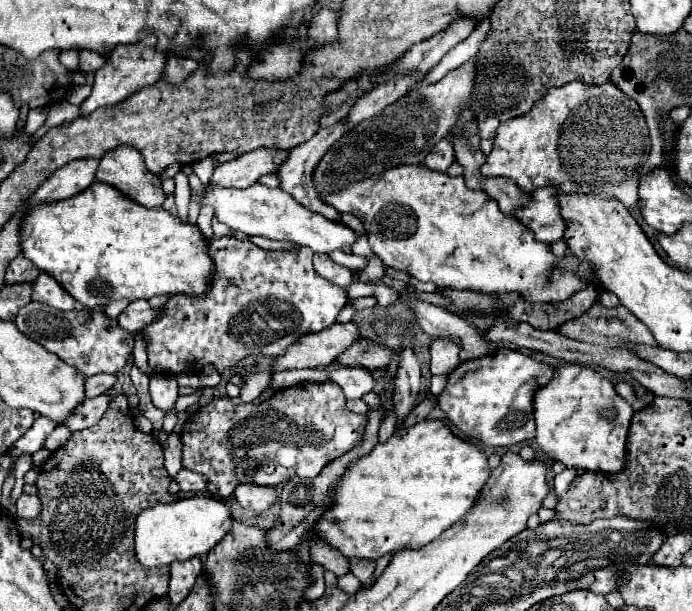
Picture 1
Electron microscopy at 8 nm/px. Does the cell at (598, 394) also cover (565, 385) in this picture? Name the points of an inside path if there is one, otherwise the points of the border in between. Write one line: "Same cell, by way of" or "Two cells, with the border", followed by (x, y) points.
Same cell, by way of (588, 392)

